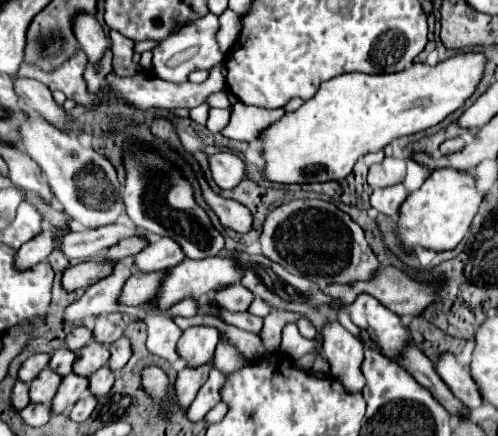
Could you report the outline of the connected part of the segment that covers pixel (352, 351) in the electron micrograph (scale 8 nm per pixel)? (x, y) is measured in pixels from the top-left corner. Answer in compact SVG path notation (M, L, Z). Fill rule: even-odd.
M330 320L320 330L322 354L332 368L332 378L336 378L350 394L362 392L364 376L360 374L360 362L364 360L364 346L352 336L338 320Z

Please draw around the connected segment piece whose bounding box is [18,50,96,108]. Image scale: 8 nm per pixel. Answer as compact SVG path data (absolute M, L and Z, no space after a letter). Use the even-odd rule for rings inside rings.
M80 50L80 54L76 54L76 58L68 60L64 66L60 66L60 70L56 70L52 74L44 74L42 70L36 70L34 66L22 64L18 76L20 78L36 78L38 82L46 84L52 92L62 90L68 98L76 100L80 106L94 108L96 96L86 92L86 82L82 78L84 66L86 66L86 54Z

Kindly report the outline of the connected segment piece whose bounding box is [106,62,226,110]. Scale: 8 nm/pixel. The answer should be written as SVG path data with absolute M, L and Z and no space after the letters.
M224 62L216 64L214 68L210 68L210 74L208 78L202 82L202 84L192 84L192 82L184 82L184 84L174 84L174 82L166 82L166 80L160 80L158 76L152 76L152 74L134 74L130 78L118 78L114 74L108 74L106 76L106 82L116 90L116 94L134 104L136 108L142 108L142 110L148 110L148 108L156 108L156 110L174 110L174 108L194 108L202 102L208 100L210 94L214 92L220 92L220 90L226 90L226 66Z

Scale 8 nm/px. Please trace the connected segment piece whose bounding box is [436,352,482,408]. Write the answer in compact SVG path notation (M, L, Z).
M452 352L440 354L436 362L436 372L448 384L452 394L456 394L456 398L460 398L468 408L478 408L482 404L478 386L472 380L468 368L462 366Z

